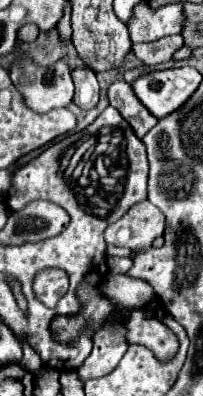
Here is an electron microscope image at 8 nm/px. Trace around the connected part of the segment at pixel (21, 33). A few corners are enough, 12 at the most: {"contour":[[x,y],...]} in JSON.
{"contour":[[36,24],[18,30],[22,42],[34,42],[40,34]]}

